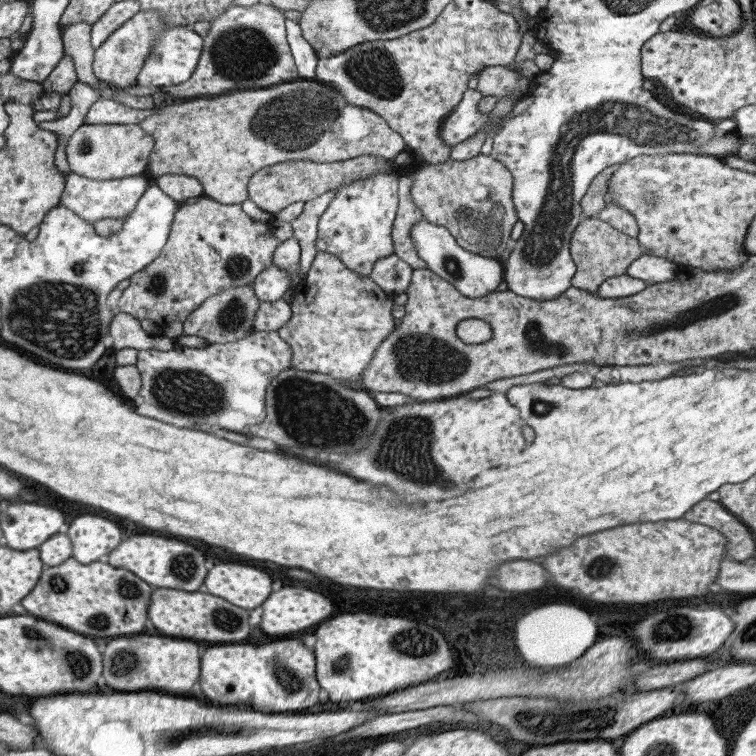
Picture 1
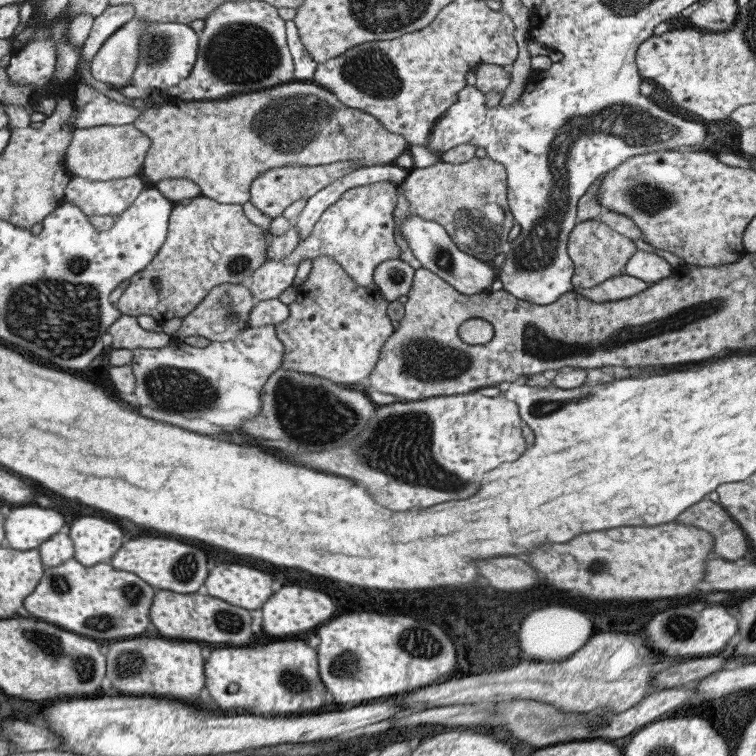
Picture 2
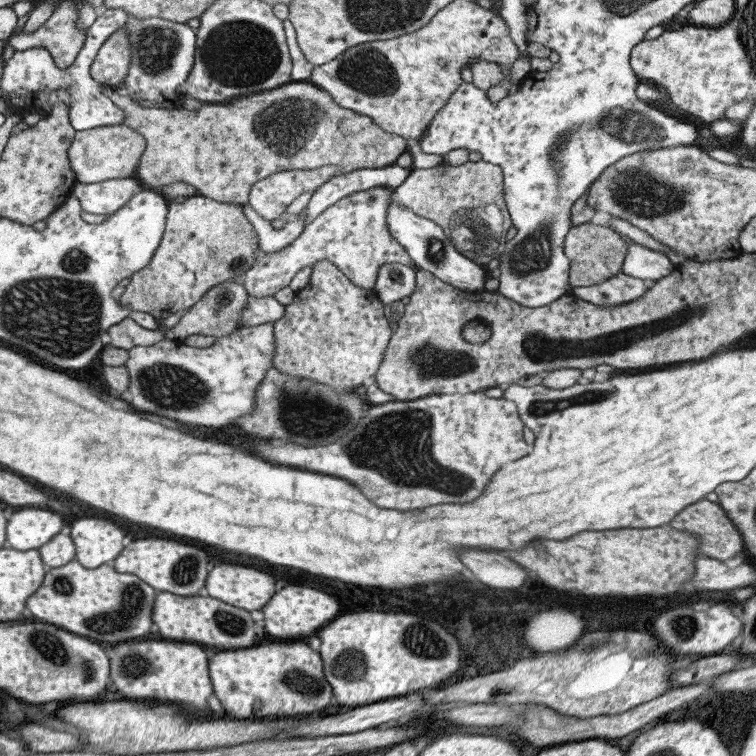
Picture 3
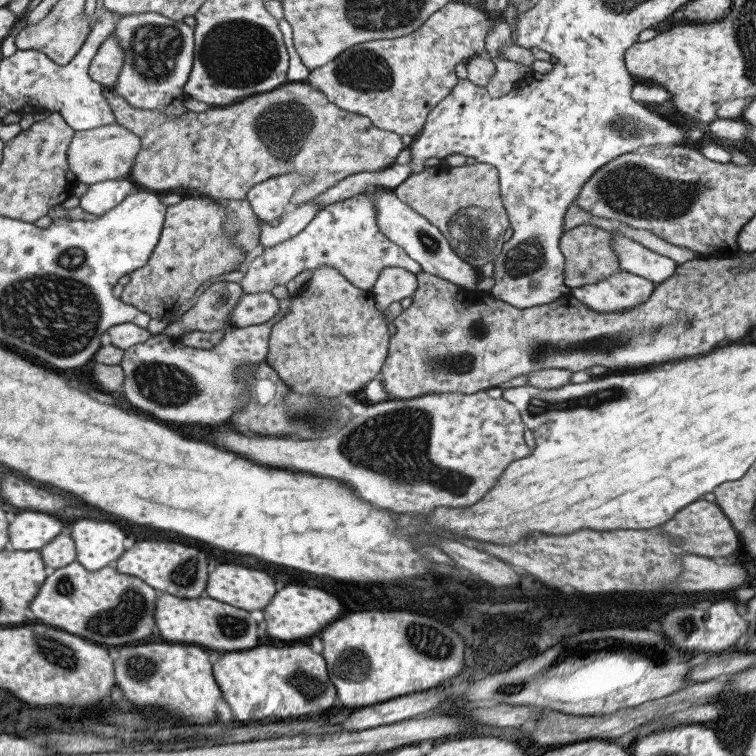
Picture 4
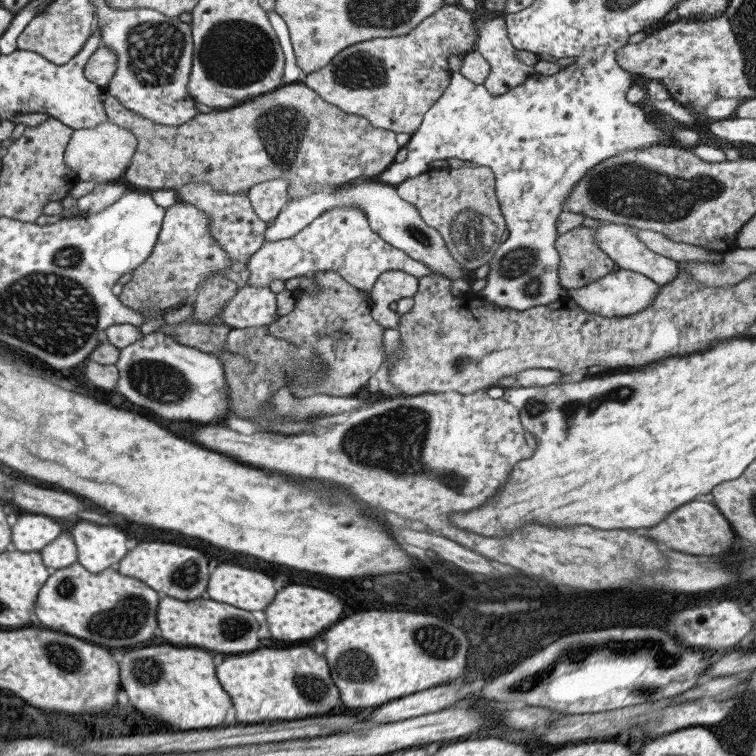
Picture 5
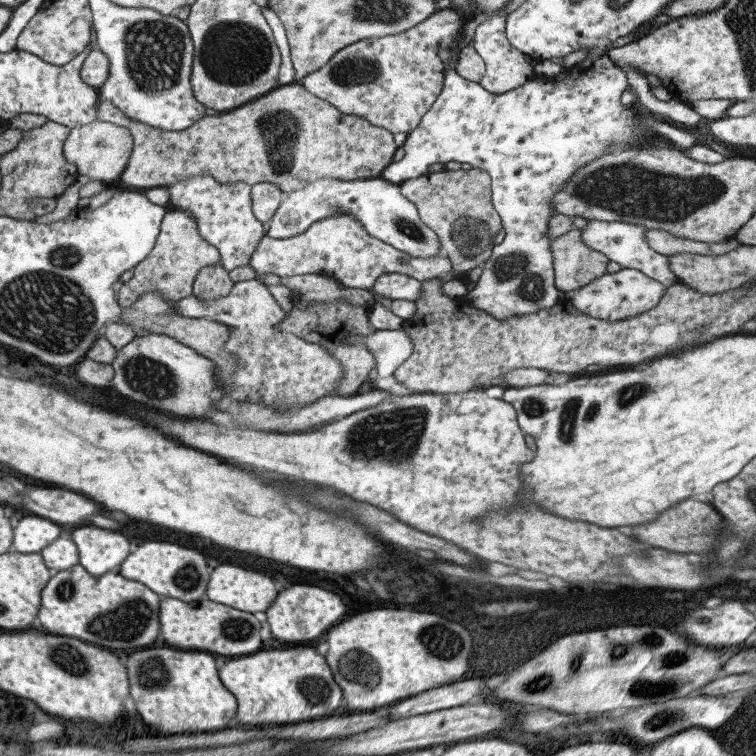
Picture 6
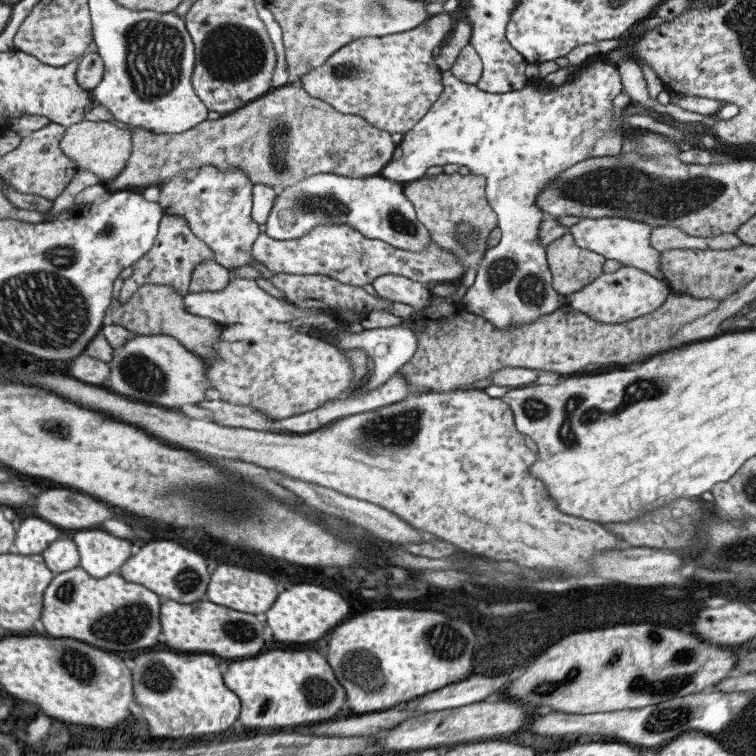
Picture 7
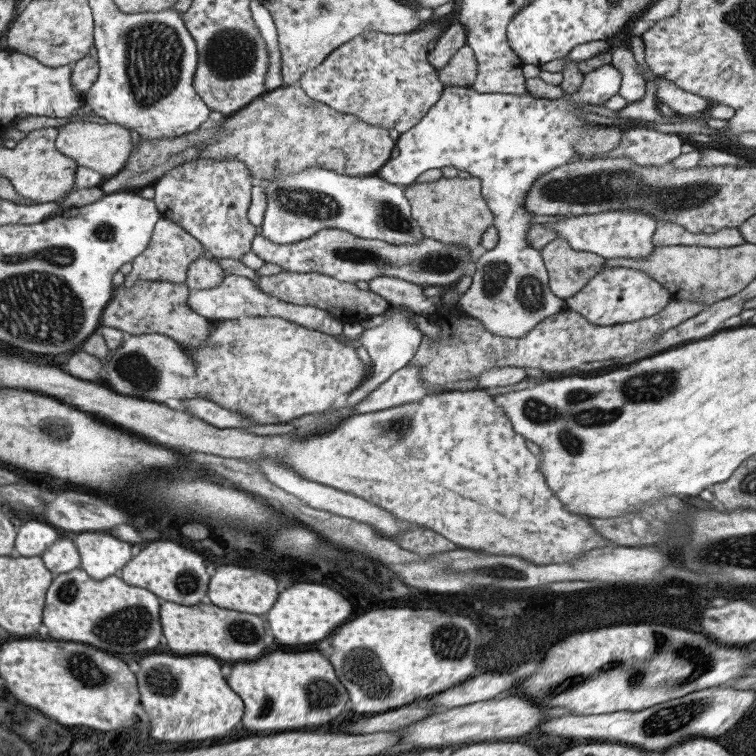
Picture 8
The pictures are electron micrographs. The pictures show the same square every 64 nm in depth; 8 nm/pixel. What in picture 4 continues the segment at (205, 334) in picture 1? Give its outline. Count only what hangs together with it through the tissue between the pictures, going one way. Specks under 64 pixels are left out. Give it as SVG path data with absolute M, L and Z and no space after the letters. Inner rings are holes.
M216 281L205 288L205 290L195 298L195 302L190 307L186 307L185 312L181 313L181 317L169 323L161 333L177 339L183 333L193 330L203 332L227 331L231 328L231 324L228 322L228 314L242 294L240 283Z

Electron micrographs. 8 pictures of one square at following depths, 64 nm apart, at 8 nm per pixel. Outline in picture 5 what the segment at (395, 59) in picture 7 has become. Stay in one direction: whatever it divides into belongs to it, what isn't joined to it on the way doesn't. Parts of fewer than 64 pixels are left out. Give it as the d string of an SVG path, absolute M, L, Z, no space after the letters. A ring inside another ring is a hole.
M443 4L407 34L372 38L344 48L325 66L306 74L301 83L339 110L366 118L371 126L390 130L395 134L404 132L410 135L417 130L425 112L448 86L452 71L448 67L447 58L449 56L461 58L477 45L479 27L475 26L475 19L471 14L472 12L468 12L459 4Z

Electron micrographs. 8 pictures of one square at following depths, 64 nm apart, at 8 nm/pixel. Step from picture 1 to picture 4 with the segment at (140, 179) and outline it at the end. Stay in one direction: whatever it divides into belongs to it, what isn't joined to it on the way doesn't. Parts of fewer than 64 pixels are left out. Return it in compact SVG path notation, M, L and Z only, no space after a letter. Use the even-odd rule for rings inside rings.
M127 178L96 182L88 185L86 192L78 198L78 206L89 214L99 216L137 191L137 187Z

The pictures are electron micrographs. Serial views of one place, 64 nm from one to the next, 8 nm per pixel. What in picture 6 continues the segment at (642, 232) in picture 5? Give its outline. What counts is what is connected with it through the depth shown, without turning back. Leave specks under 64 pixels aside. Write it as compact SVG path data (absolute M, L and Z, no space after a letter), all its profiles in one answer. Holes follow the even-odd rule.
M646 229L645 241L651 250L662 255L675 253L693 253L699 255L720 255L728 253L739 246L739 242L733 239L725 239L713 242L701 242L685 237L677 237L669 231L659 229Z

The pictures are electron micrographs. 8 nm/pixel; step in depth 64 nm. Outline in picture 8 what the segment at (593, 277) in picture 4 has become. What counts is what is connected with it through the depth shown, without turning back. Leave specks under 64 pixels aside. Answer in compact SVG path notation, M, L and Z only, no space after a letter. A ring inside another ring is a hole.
M557 237L545 244L539 254L547 270L549 291L563 300L576 294L604 264L604 258L573 250Z

